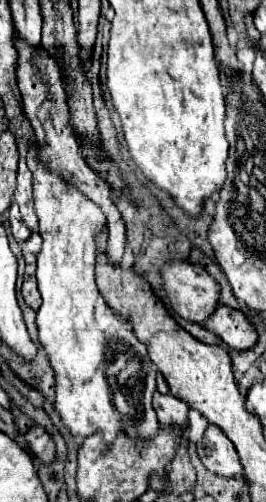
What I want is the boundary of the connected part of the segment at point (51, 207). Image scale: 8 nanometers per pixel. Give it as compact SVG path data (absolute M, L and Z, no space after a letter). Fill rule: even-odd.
M36 142L28 154L28 166L34 174L34 210L44 240L36 270L44 302L36 324L38 340L48 354L56 378L54 406L72 436L86 438L94 432L104 432L104 440L112 442L118 432L126 432L132 438L152 438L160 428L152 408L152 392L156 388L154 364L146 346L134 336L130 322L110 310L94 280L94 236L102 230L106 218L88 196L44 166ZM114 352L122 352L122 370L112 374L110 382L106 374Z

